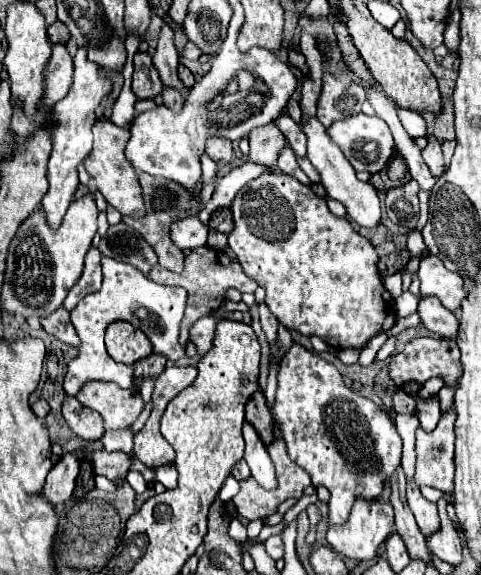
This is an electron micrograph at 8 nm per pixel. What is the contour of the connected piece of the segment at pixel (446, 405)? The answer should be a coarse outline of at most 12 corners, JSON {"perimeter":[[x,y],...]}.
{"perimeter":[[443,387],[438,397],[441,414],[451,409],[454,403],[454,394],[458,388]]}

